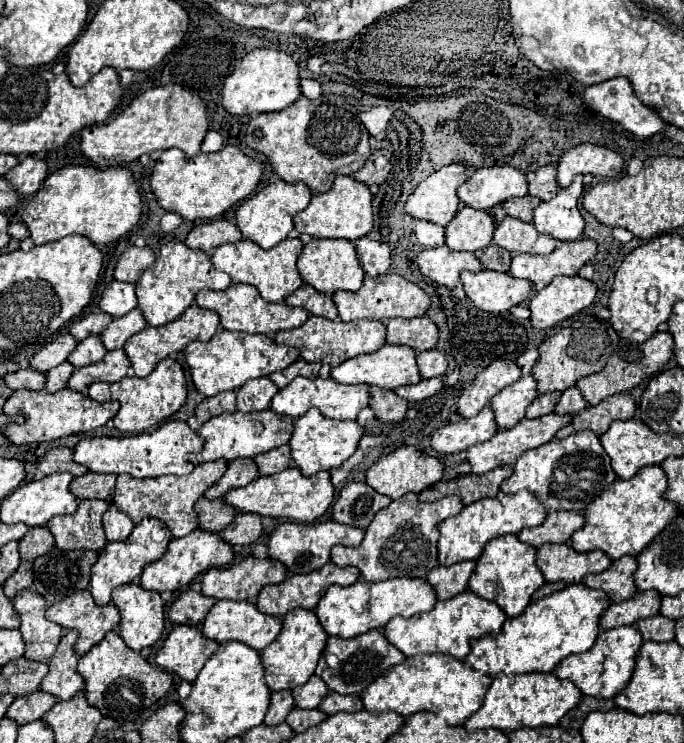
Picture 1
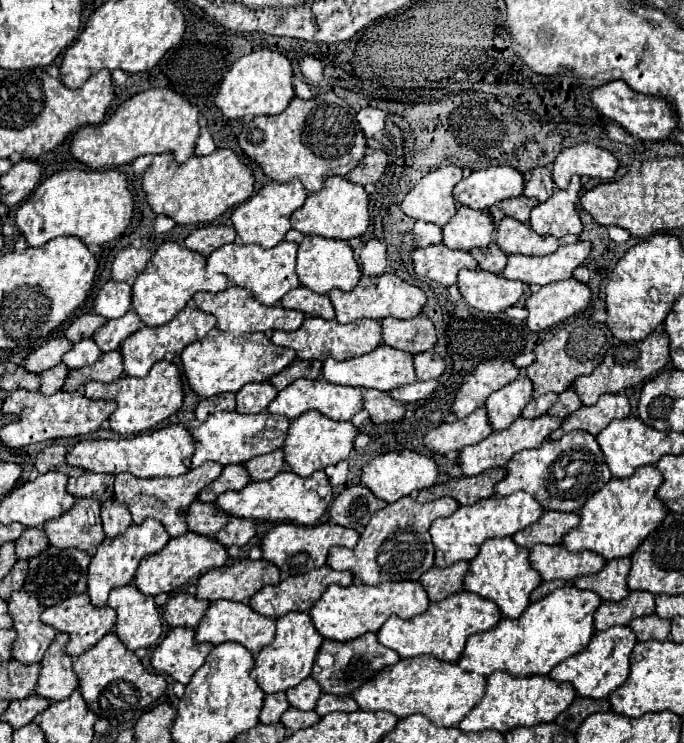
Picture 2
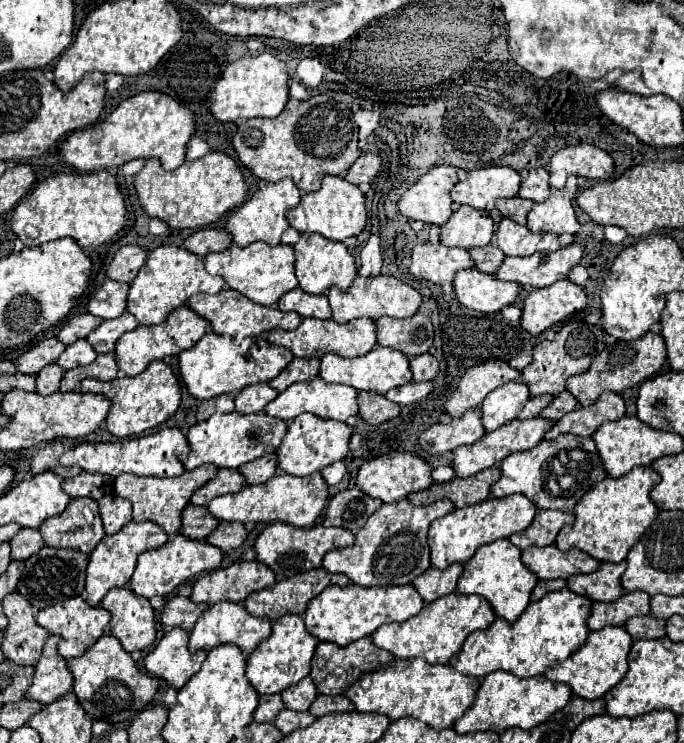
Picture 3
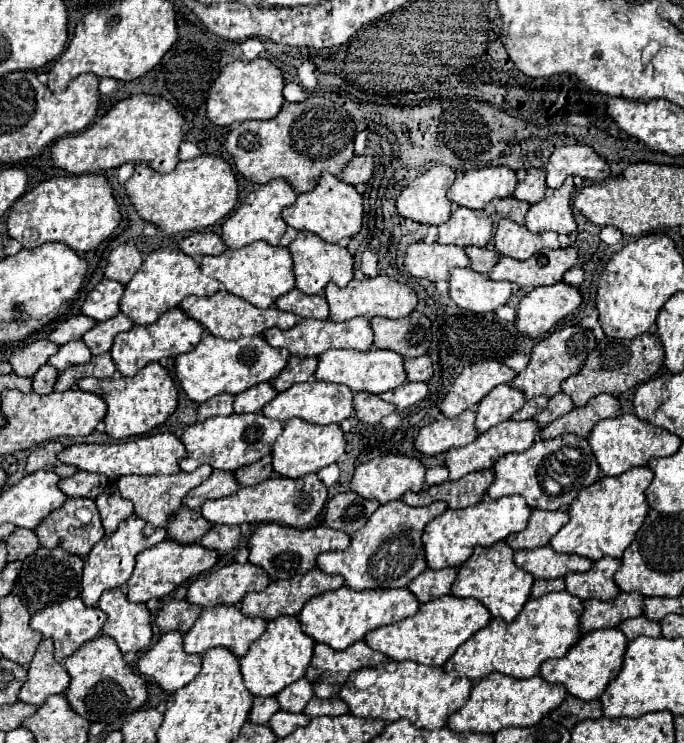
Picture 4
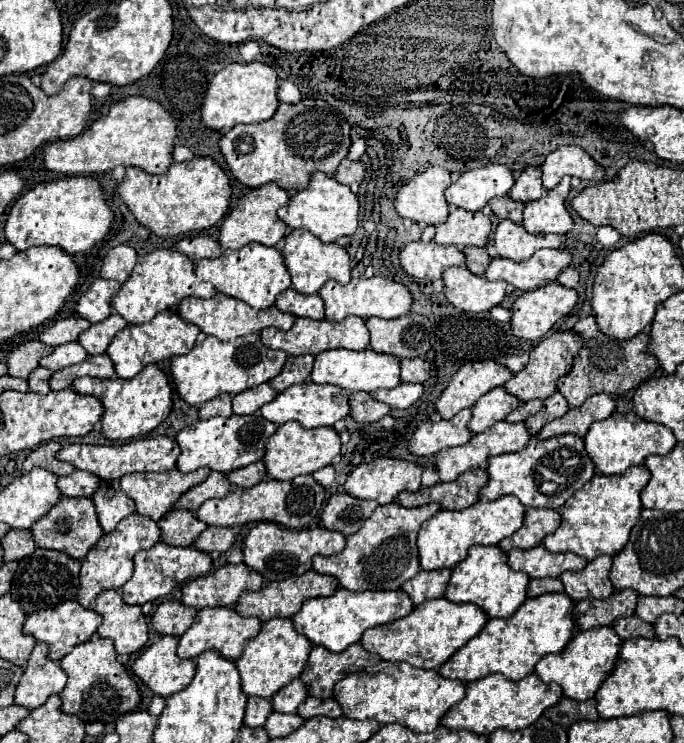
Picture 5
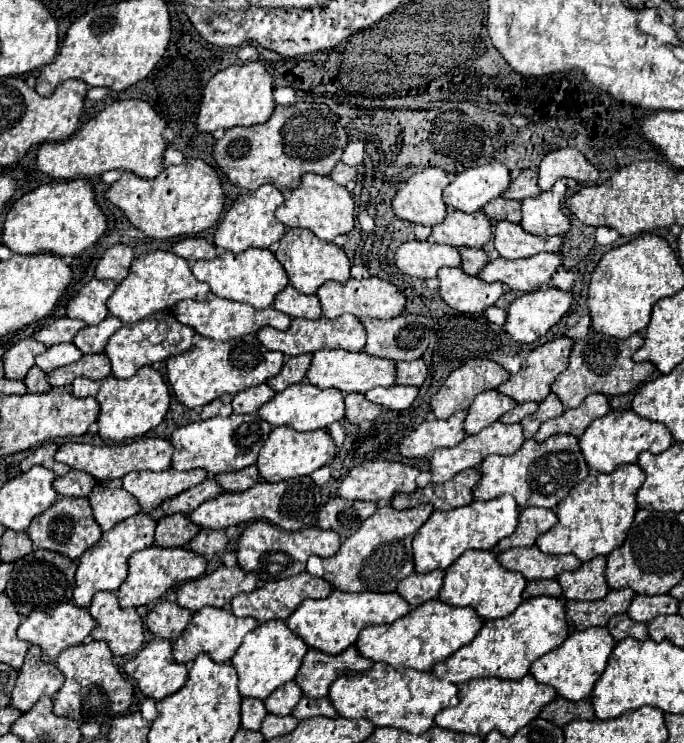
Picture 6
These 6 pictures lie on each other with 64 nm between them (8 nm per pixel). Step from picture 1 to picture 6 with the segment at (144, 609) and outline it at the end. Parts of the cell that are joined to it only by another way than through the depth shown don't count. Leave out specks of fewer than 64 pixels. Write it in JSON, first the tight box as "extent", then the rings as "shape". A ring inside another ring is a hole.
{"extent":[88,590,144,656],"shape":[[[108,590],[96,592],[88,610],[96,618],[96,622],[98,622],[96,628],[92,630],[92,638],[108,642],[108,646],[110,646],[114,656],[134,654],[134,652],[138,652],[142,648],[142,644],[144,644],[144,624],[142,624],[142,618],[138,616],[138,612],[134,608],[120,608],[118,598],[116,598],[114,592],[108,592]]]}

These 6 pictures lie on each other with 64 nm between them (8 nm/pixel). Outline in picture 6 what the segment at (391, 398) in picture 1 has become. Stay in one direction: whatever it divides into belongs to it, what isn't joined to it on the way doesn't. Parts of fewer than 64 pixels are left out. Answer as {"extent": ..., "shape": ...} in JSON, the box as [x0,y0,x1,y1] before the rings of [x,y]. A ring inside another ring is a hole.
{"extent":[346,394,382,424],"shape":[[[346,394],[346,420],[352,424],[360,424],[364,420],[374,422],[382,408],[378,404],[372,404],[370,400],[364,400],[364,394]]]}

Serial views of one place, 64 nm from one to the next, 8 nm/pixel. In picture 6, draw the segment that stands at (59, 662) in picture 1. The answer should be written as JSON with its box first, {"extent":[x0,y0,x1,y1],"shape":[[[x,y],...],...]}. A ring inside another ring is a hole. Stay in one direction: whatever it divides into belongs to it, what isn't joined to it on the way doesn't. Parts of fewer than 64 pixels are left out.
{"extent":[10,646,64,712],"shape":[[[32,646],[24,666],[18,670],[10,706],[28,712],[42,696],[54,696],[60,690],[60,684],[64,684],[64,674],[54,664],[40,660],[40,648]]]}

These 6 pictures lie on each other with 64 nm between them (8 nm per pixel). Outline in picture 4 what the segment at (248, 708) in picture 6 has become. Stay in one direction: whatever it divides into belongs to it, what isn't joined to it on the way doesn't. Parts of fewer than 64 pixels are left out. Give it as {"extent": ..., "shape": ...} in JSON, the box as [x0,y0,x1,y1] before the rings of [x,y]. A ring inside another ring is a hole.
{"extent":[250,696,280,724],"shape":[[[258,696],[258,698],[254,698],[254,706],[250,710],[250,722],[266,724],[272,718],[272,714],[276,714],[278,710],[280,710],[280,704],[274,696],[268,696],[268,698]]]}

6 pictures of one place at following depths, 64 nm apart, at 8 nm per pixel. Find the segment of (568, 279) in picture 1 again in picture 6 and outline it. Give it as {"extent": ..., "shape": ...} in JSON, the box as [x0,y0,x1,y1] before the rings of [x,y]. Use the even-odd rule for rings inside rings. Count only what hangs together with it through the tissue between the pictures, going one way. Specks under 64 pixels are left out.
{"extent":[504,286,572,342],"shape":[[[554,286],[522,294],[510,304],[504,328],[516,342],[536,342],[570,310],[572,300],[572,292]]]}

